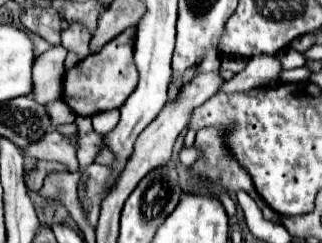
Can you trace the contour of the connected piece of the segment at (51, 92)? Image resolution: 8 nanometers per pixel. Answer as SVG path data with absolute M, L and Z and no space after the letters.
M51 47L43 55L35 59L33 65L33 97L47 105L51 101L61 99L61 79L63 79L63 61L67 57L67 51L59 47Z

